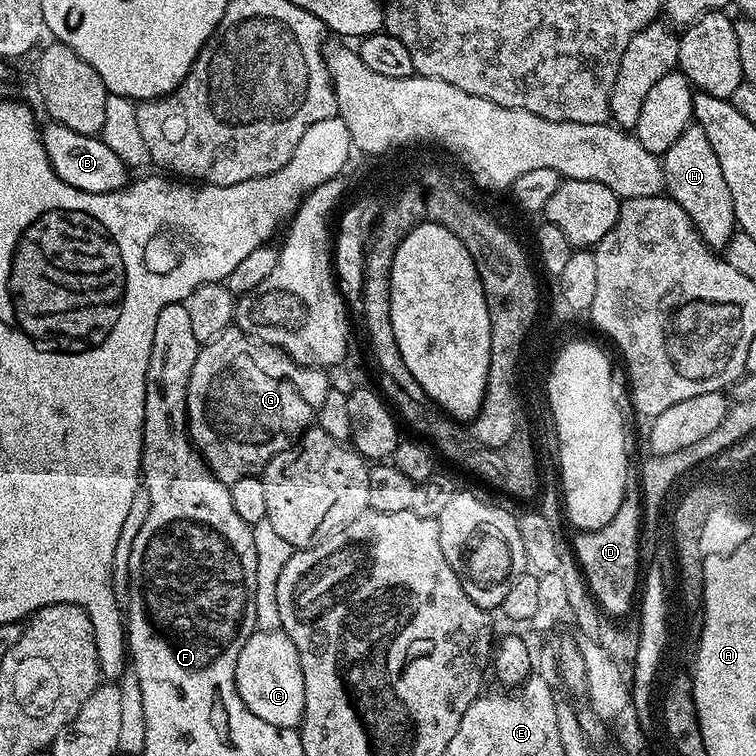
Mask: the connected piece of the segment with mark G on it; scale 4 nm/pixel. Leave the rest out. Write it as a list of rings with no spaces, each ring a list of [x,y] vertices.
[[[231,326],[225,329],[221,336],[214,338],[213,341],[201,347],[198,358],[194,362],[194,370],[190,370],[190,386],[188,387],[188,437],[192,439],[192,447],[204,457],[204,461],[207,462],[209,470],[224,484],[229,486],[234,482],[238,482],[238,478],[246,478],[247,476],[255,476],[263,473],[264,467],[279,452],[295,444],[307,428],[313,427],[317,423],[320,407],[323,406],[323,402],[325,402],[330,389],[328,375],[329,373],[325,369],[309,368],[307,364],[299,364],[297,360],[291,360],[281,348],[275,348],[273,344],[265,344],[263,340],[248,335],[241,328]]]

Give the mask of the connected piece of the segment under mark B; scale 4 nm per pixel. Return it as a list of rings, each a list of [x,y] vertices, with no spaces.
[[[55,122],[47,123],[46,126],[41,131],[41,140],[50,158],[51,168],[62,182],[87,193],[108,193],[127,187],[130,180],[127,165],[118,158],[114,150],[106,146],[101,137],[78,134]]]

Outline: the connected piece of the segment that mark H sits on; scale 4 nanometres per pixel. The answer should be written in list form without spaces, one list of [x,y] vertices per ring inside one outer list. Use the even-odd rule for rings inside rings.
[[[695,122],[689,124],[678,142],[674,142],[674,146],[664,152],[662,163],[667,195],[678,202],[682,210],[686,210],[709,248],[722,250],[730,242],[733,232],[737,231],[736,215],[726,177],[722,175],[722,162],[718,162],[718,154],[714,154],[706,138],[706,130],[702,130]]]

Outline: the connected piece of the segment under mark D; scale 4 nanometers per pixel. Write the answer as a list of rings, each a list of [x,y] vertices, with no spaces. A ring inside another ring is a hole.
[[[629,483],[627,490],[624,491],[622,498],[622,506],[618,506],[618,514],[614,514],[614,518],[610,518],[610,522],[606,522],[606,526],[602,526],[593,532],[577,531],[576,541],[570,544],[570,548],[576,557],[576,563],[579,565],[584,574],[584,580],[588,584],[589,591],[600,604],[601,610],[609,617],[624,618],[629,615],[627,613],[633,611],[634,605],[638,600],[638,589],[642,584],[642,567],[639,562],[639,538],[642,521],[642,493],[639,483]]]

